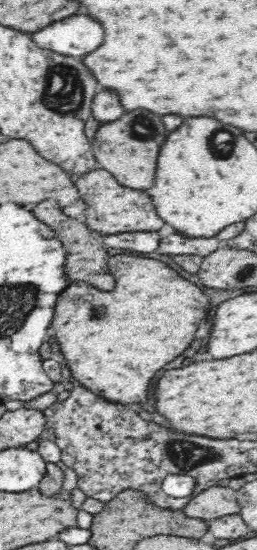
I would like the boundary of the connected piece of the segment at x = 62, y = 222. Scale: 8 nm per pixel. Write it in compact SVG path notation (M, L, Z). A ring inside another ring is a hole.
M54 199L43 200L36 204L36 208L32 210L34 216L38 216L38 220L48 224L48 227L56 233L58 241L64 246L66 251L66 277L69 282L86 282L98 290L110 292L110 288L114 288L114 277L110 274L108 268L109 255L106 248L102 247L95 234L88 229L86 223L77 222L75 217L66 216L58 209L58 205Z

